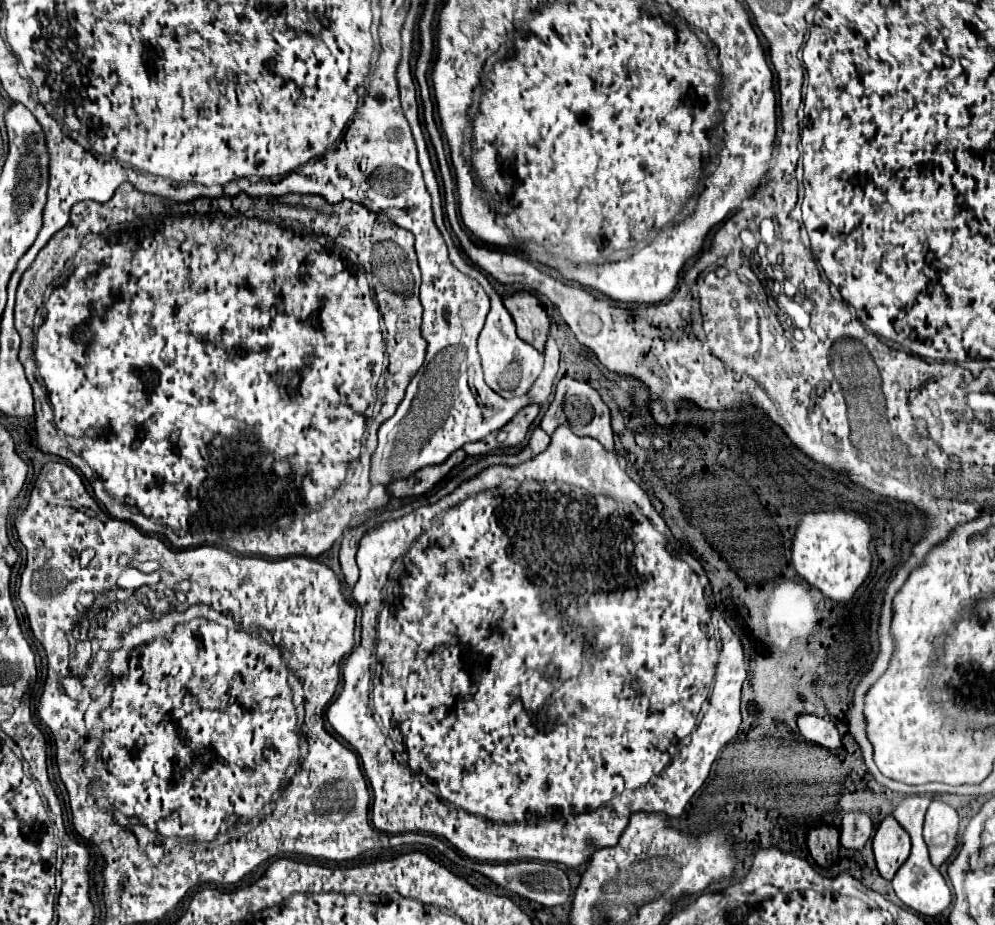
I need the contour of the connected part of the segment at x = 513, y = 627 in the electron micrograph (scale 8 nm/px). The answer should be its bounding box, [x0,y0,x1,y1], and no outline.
[325,425,747,867]

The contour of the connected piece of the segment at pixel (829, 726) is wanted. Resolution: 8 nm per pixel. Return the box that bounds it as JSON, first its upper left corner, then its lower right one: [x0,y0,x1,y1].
[797,715,841,749]

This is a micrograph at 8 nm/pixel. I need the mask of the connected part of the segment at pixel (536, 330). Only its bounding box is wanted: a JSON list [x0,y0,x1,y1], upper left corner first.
[503,291,549,351]

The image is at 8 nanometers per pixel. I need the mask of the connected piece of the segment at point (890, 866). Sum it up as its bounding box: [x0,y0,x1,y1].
[873,815,911,879]

